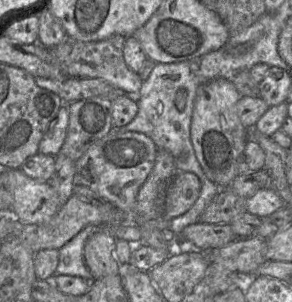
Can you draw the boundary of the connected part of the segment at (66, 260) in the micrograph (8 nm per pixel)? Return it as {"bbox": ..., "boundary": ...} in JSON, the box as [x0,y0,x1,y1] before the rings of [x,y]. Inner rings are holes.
{"bbox":[57,226,101,281],"boundary":[[[101,226],[84,227],[75,237],[59,249],[57,275],[81,277],[93,281],[92,275],[84,260],[84,245],[87,239]]]}

